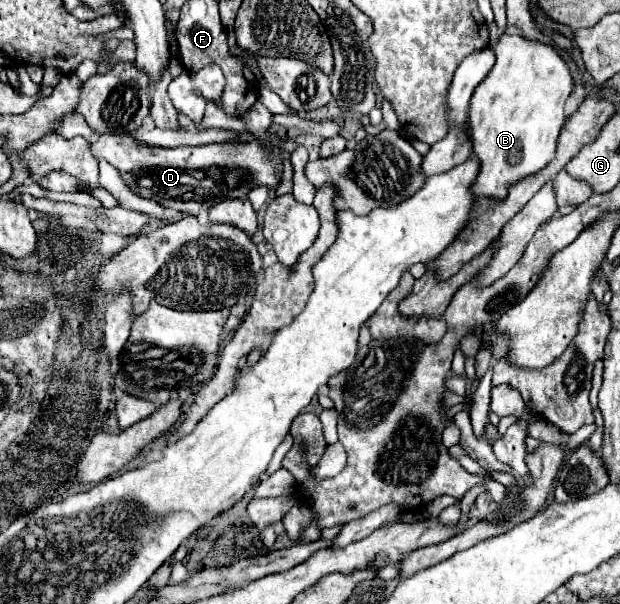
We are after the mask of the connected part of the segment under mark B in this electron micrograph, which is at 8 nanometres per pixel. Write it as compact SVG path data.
M495 21L487 27L496 65L476 87L468 109L472 153L480 161L472 195L500 201L508 195L512 183L534 175L554 159L558 135L564 125L564 103L572 93L572 75L552 45L500 34Z

